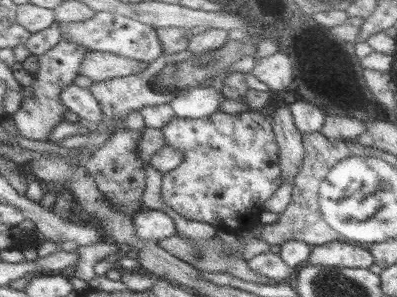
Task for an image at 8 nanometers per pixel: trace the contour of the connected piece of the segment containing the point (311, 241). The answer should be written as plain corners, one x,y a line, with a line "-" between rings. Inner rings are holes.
320,131
302,134
301,143
303,146
303,159
299,163
297,175
294,175
289,204
275,223
271,225
258,223
255,228
259,228
262,233
259,239
263,239
269,246
280,246
287,241
299,241
309,247
324,245
329,241
339,241
351,245
351,242
335,233
323,220
318,209
318,185
323,181
325,174
332,165
345,157
356,154
358,149
355,147
353,140
329,141
321,135

